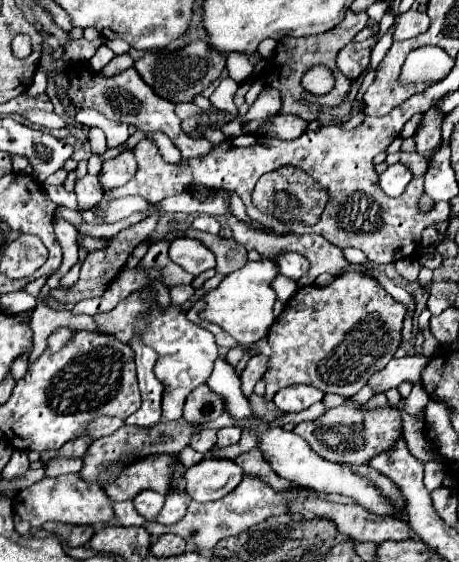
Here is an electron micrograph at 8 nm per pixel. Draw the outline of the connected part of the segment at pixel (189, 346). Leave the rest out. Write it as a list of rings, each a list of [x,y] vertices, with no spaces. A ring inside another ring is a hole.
[[[150,286],[146,290],[134,290],[130,296],[122,298],[114,310],[94,314],[100,334],[112,334],[122,342],[138,338],[142,344],[158,352],[158,362],[154,366],[156,378],[164,384],[162,396],[162,420],[178,420],[182,416],[182,406],[186,396],[200,384],[204,384],[212,372],[214,360],[218,358],[218,346],[214,334],[204,330],[198,324],[192,324],[186,318],[186,312],[180,306],[170,304],[162,308],[156,298],[156,290]],[[148,292],[150,300],[144,298]]]

